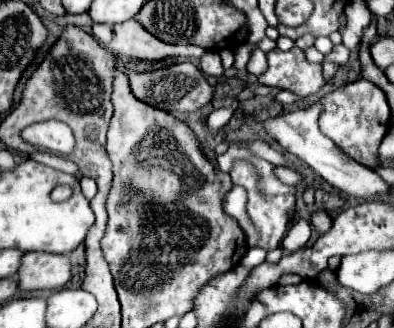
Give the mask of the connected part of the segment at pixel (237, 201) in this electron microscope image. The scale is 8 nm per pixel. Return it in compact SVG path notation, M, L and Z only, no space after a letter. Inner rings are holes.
M234 187L226 195L226 199L224 199L224 211L228 215L236 217L236 221L240 223L240 227L248 235L248 243L254 247L256 245L256 229L252 227L252 223L248 223L248 215L246 215L246 191L242 187Z

